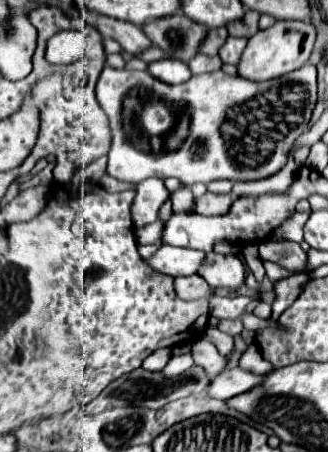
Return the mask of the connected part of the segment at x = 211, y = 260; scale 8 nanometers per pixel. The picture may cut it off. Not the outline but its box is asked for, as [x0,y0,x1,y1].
[197,252,245,290]

